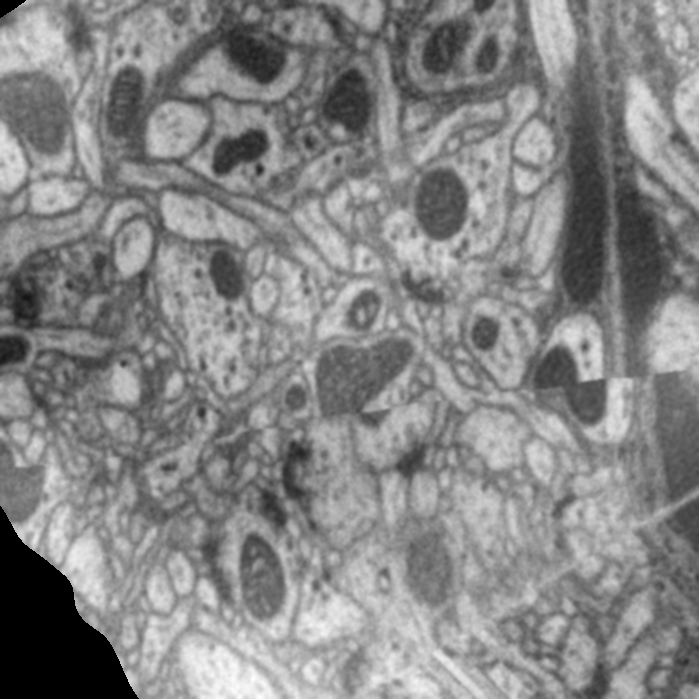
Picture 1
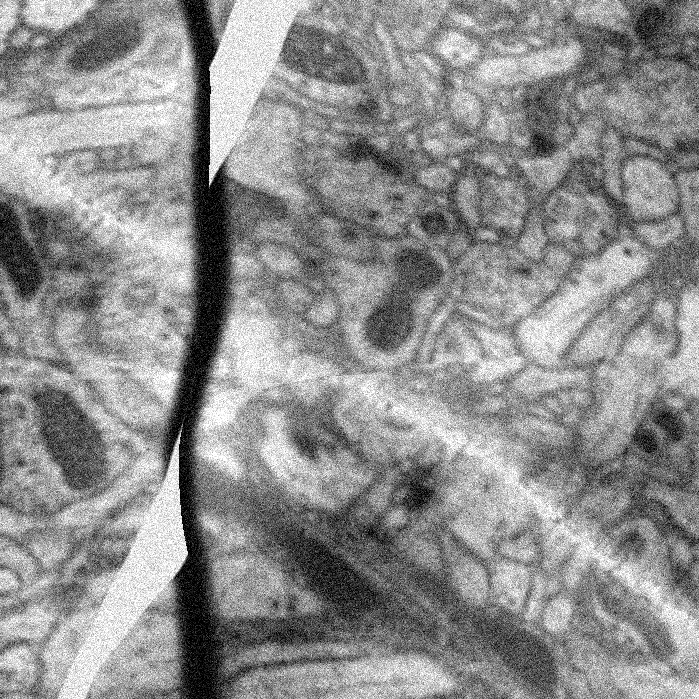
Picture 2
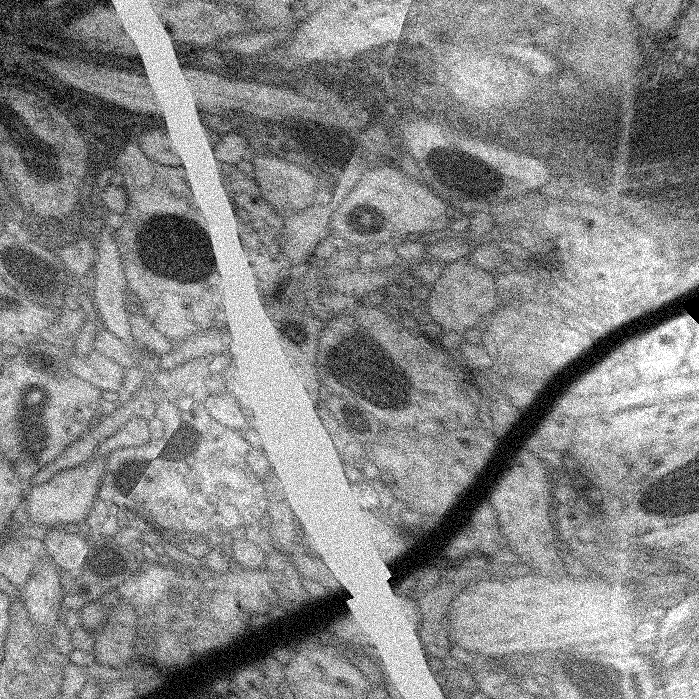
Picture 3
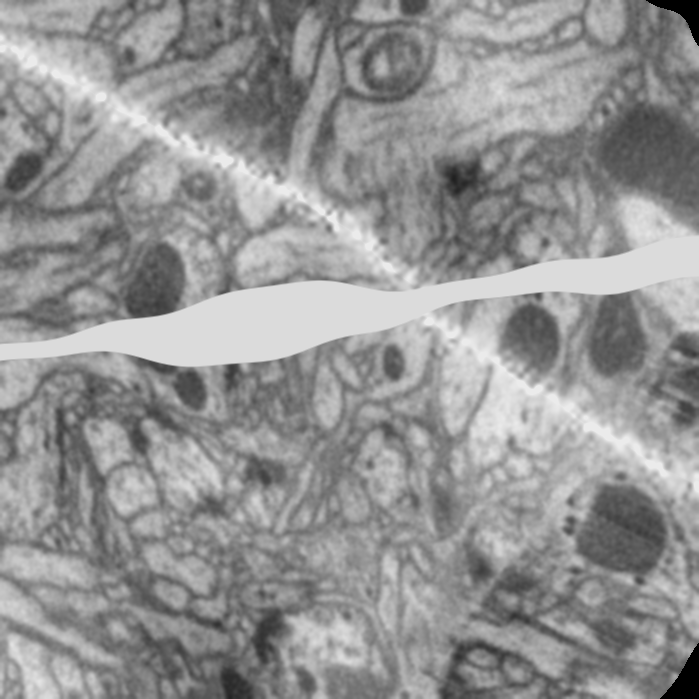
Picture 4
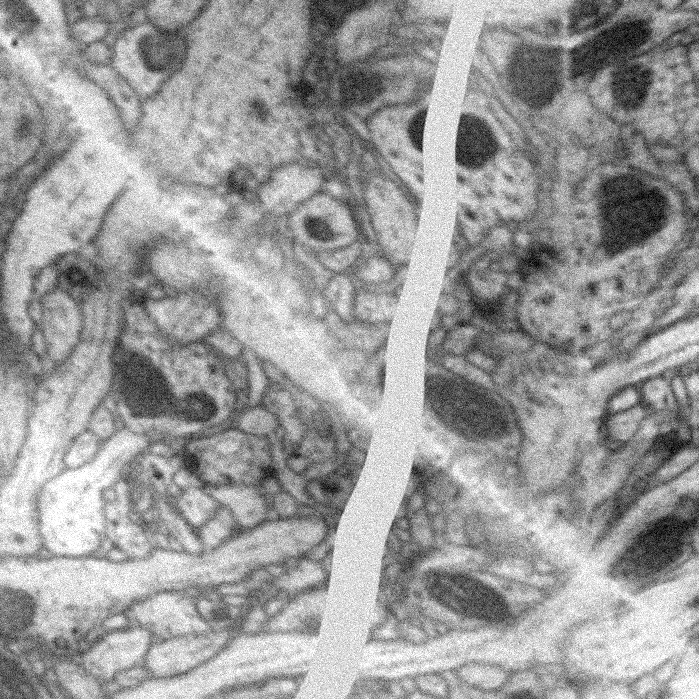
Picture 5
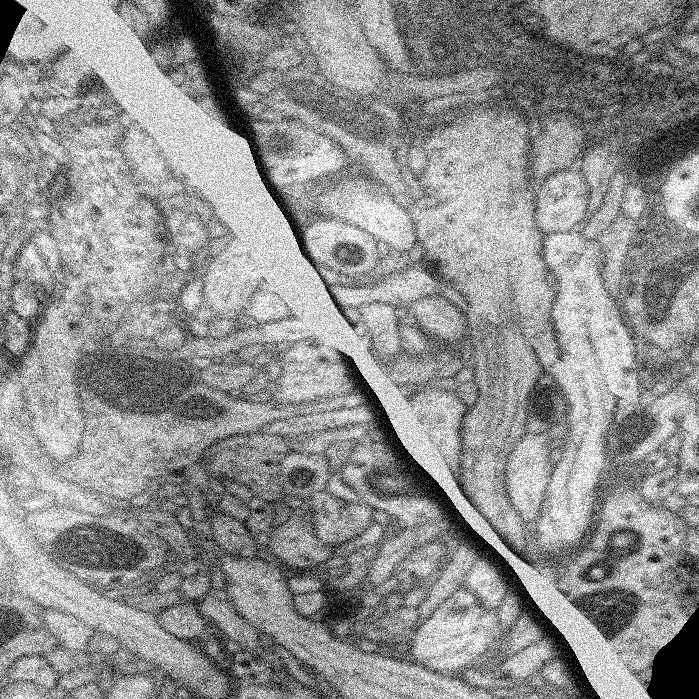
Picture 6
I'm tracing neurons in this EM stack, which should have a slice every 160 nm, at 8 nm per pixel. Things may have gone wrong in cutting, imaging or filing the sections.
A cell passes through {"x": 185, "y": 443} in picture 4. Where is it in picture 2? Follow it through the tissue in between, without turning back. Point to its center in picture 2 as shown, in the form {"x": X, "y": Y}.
{"x": 505, "y": 203}

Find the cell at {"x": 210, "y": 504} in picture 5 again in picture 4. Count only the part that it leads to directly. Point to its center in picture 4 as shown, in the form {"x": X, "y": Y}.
{"x": 108, "y": 441}

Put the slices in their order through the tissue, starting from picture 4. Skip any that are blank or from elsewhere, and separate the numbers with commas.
4, 5, 6, 2, 1, 3

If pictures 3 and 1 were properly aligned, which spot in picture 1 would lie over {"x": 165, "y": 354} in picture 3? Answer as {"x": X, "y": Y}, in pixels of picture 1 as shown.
{"x": 345, "y": 243}

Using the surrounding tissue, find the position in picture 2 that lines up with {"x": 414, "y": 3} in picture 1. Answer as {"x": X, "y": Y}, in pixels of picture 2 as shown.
{"x": 679, "y": 563}

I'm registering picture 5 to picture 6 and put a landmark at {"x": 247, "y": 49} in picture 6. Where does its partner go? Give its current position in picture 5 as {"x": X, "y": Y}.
{"x": 538, "y": 63}

